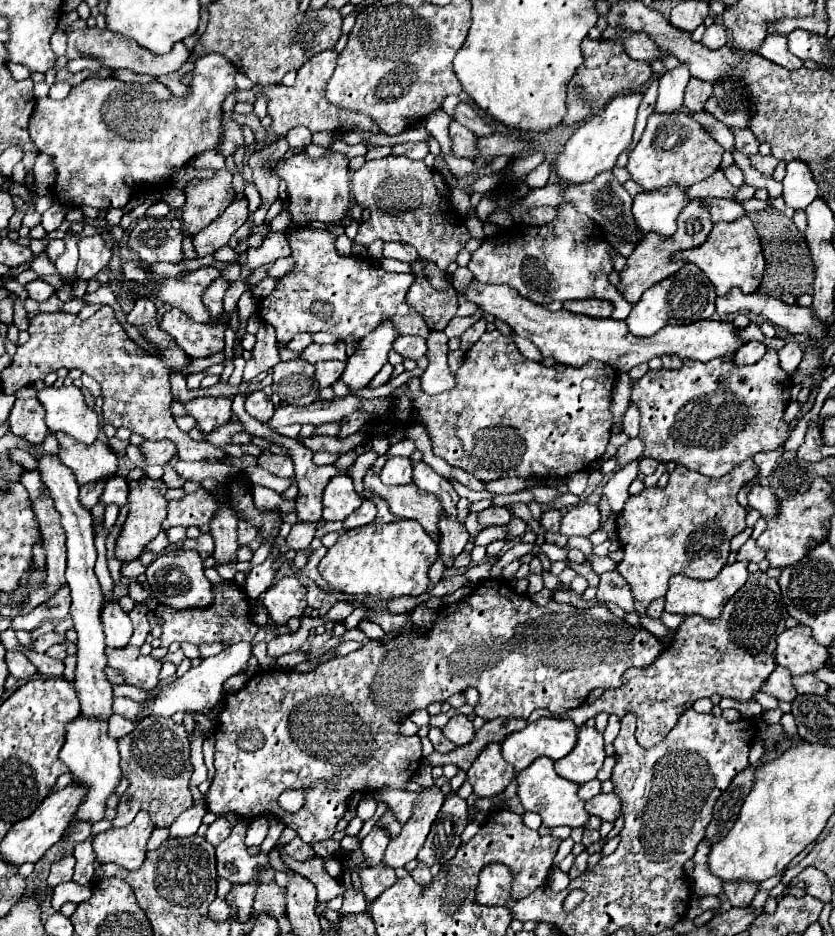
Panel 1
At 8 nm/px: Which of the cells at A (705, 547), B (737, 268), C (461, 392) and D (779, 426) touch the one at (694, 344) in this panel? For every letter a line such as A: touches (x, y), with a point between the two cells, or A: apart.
A: apart
B: apart
C: touches (589, 361)
D: touches (707, 361)

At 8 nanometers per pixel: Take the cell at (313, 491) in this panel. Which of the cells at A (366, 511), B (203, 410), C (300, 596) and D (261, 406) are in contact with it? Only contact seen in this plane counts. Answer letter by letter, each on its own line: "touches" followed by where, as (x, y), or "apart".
A: apart
B: touches (231, 404)
C: apart
D: touches (251, 415)

